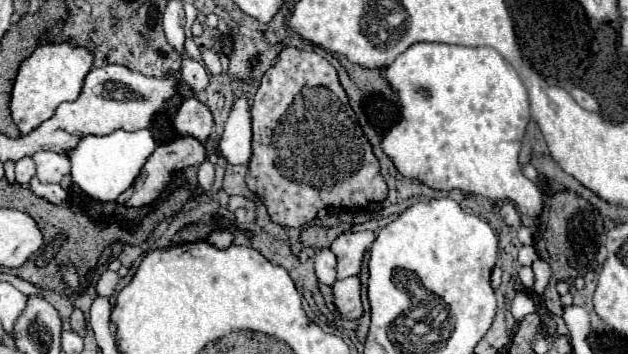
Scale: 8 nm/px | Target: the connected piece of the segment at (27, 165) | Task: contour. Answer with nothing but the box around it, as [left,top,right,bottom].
[16,157,36,183]

